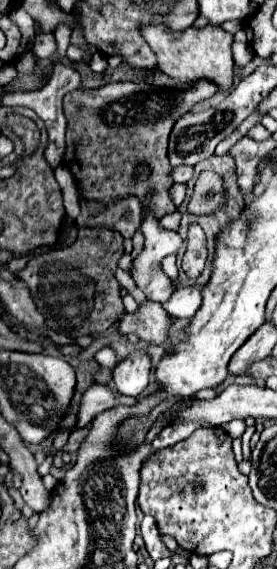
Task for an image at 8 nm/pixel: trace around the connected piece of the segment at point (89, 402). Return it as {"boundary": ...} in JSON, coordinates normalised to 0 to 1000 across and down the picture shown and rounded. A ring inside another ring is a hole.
{"boundary":[[[339,675],[310,685],[310,692],[289,703],[289,728],[282,728],[282,749],[310,749],[339,731],[354,731],[361,724],[412,717],[426,710],[484,710],[484,699],[440,696],[440,692],[412,692],[397,689],[383,678]]]}

